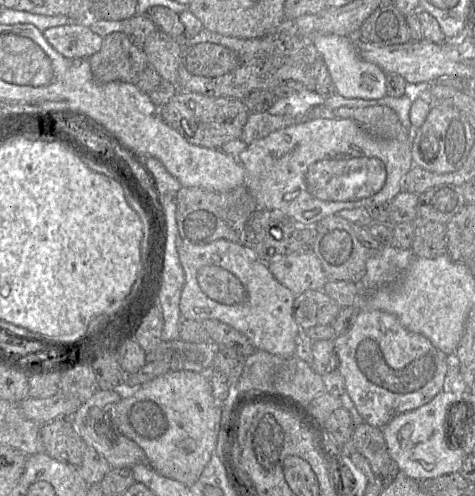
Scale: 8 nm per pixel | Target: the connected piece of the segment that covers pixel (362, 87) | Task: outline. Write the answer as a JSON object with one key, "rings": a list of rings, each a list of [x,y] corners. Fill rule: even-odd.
{"rings":[[[314,34],[311,41],[328,68],[335,93],[344,98],[380,99],[386,96],[386,73],[360,56],[355,36]]]}

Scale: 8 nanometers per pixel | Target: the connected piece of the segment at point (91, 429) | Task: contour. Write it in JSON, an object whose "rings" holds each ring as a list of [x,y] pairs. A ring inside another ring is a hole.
{"rings":[[[97,389],[94,394],[76,410],[72,415],[72,421],[77,428],[85,446],[92,447],[115,467],[132,467],[135,464],[145,462],[145,453],[133,440],[123,436],[113,426],[109,419],[109,408],[121,399],[115,390]],[[108,428],[112,429],[108,429]]]}

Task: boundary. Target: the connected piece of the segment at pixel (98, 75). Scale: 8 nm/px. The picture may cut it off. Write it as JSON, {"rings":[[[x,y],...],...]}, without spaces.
{"rings":[[[124,32],[105,36],[98,52],[88,58],[94,79],[100,83],[136,83],[147,67],[147,55]]]}

